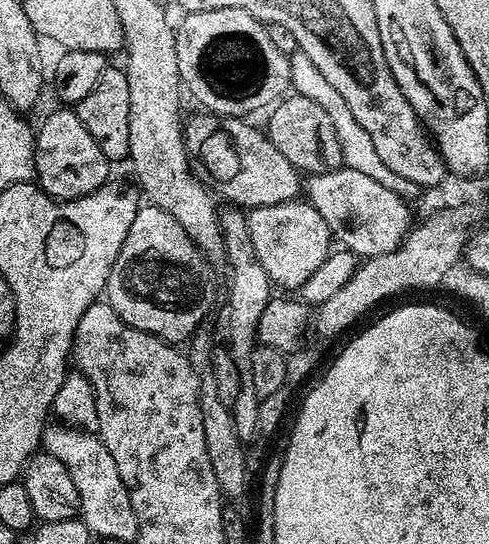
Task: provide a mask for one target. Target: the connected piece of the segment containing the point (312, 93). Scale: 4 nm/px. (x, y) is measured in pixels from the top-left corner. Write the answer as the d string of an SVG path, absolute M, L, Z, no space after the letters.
M299 50L290 54L290 77L292 90L300 97L311 99L313 103L318 103L324 108L325 113L329 115L329 119L333 122L333 127L337 131L338 143L341 144L341 153L343 164L346 168L363 172L366 176L371 176L377 183L384 184L386 188L399 194L404 200L412 200L411 197L420 193L420 186L417 186L401 175L395 175L390 171L389 167L385 165L380 158L378 158L377 151L374 150L373 139L370 139L366 134L365 129L361 127L357 119L354 118L352 111L350 111L345 99L330 85L329 81L325 79L321 71L313 66L313 61L309 59L304 52Z

